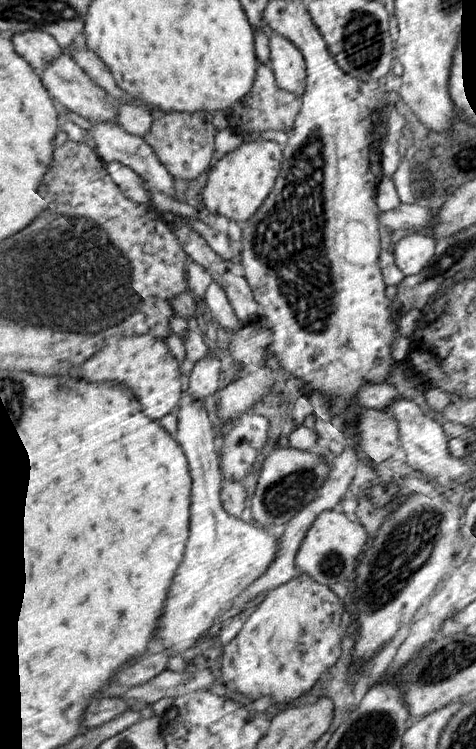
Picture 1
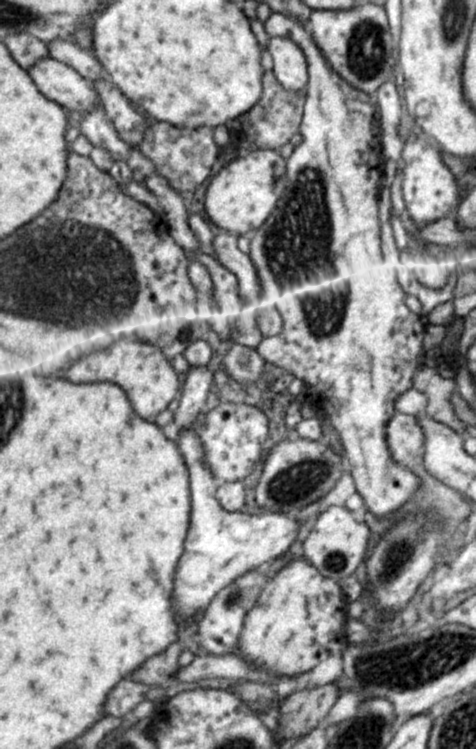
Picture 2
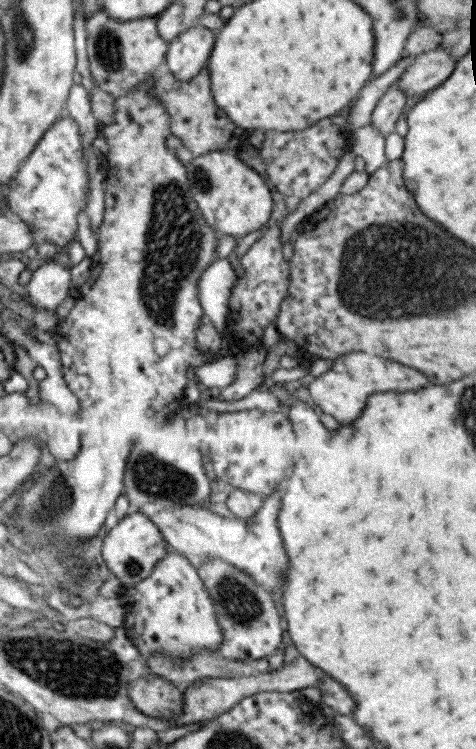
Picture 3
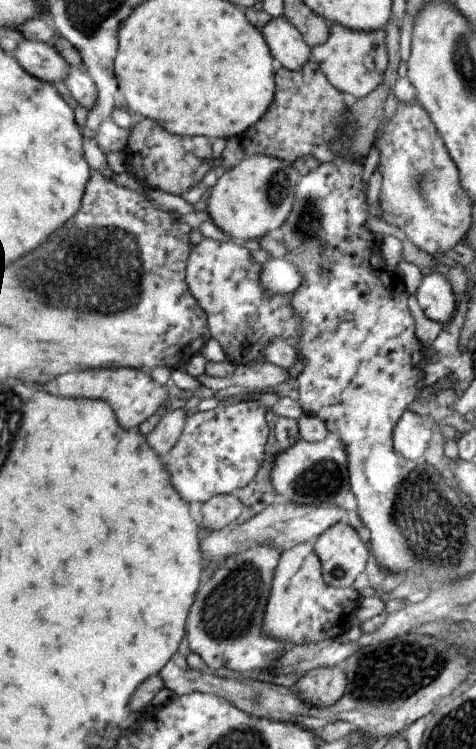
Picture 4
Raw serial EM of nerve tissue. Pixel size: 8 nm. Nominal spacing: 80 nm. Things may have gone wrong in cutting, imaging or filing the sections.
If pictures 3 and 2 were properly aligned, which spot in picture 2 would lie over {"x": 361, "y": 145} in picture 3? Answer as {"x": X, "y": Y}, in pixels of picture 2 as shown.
{"x": 115, "y": 146}

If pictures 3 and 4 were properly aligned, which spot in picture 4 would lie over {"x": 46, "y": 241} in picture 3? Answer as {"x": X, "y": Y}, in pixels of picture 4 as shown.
{"x": 435, "y": 241}

